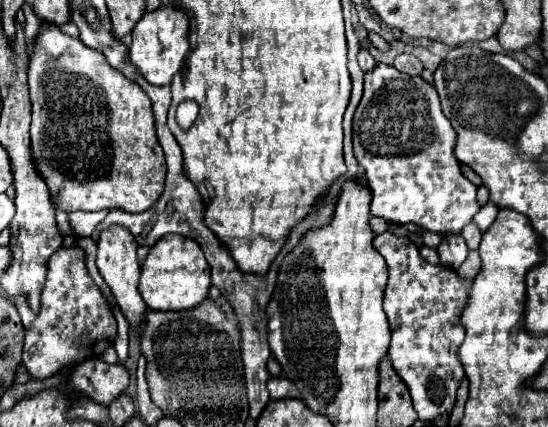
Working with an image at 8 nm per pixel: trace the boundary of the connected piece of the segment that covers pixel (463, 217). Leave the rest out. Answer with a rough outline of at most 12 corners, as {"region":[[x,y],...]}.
{"region":[[377,63],[353,115],[371,215],[461,233],[481,209],[421,77]]}

